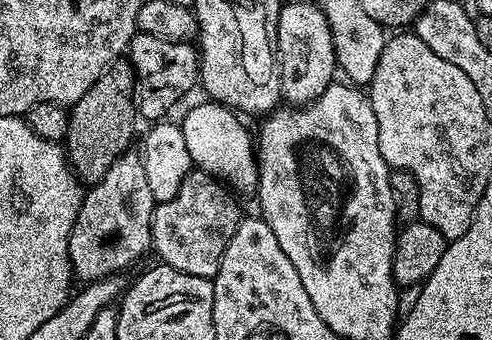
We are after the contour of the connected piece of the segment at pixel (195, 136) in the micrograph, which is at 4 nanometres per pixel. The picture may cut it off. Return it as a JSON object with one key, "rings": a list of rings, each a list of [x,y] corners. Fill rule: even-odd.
{"rings":[[[212,100],[204,101],[198,106],[191,107],[186,112],[185,119],[180,119],[179,122],[183,140],[187,140],[187,152],[191,152],[194,167],[224,182],[238,195],[256,195],[259,172],[254,135],[251,136],[245,131],[244,124],[240,122],[242,119],[228,106]]]}

